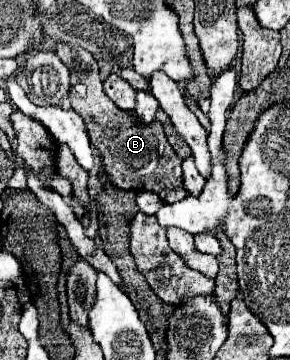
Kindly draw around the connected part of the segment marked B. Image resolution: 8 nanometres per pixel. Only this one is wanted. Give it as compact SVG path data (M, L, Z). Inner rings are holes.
M57 44L55 48L61 62L69 64L71 72L71 108L81 114L85 126L89 130L89 138L99 150L103 158L103 166L109 172L109 180L121 190L151 190L155 192L165 204L179 202L187 196L181 178L181 160L177 158L175 150L165 138L163 126L155 120L151 124L141 124L133 110L123 112L107 98L103 92L103 84L99 80L99 66L93 54L89 54L81 46Z

